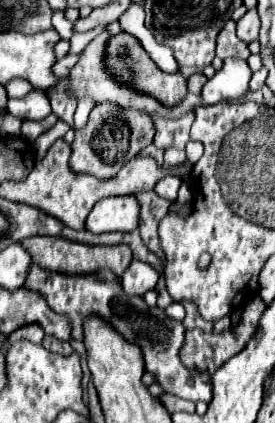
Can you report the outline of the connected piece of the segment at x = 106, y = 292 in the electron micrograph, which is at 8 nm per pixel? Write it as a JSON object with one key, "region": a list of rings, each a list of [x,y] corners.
{"region":[[[32,265],[28,281],[24,283],[28,289],[44,291],[44,297],[48,297],[48,303],[56,313],[68,313],[72,317],[72,335],[74,339],[84,339],[84,321],[86,317],[102,317],[108,321],[126,341],[136,343],[142,349],[146,371],[150,371],[156,379],[156,383],[170,395],[176,395],[180,399],[188,401],[210,401],[212,399],[212,385],[208,385],[210,377],[204,373],[194,373],[186,369],[178,357],[178,351],[184,343],[184,325],[180,321],[174,321],[166,317],[166,313],[160,307],[150,309],[144,299],[140,297],[128,297],[122,291],[122,285],[118,283],[116,275],[110,271],[98,271],[94,275],[60,275],[46,269],[40,269],[38,265]]]}

